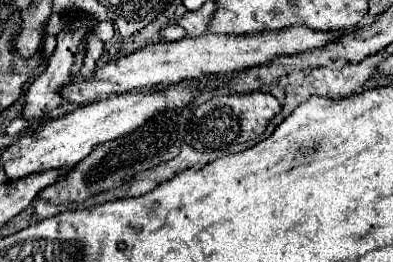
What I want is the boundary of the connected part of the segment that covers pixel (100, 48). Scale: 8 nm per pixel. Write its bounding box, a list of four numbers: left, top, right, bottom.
[80,31,104,77]

